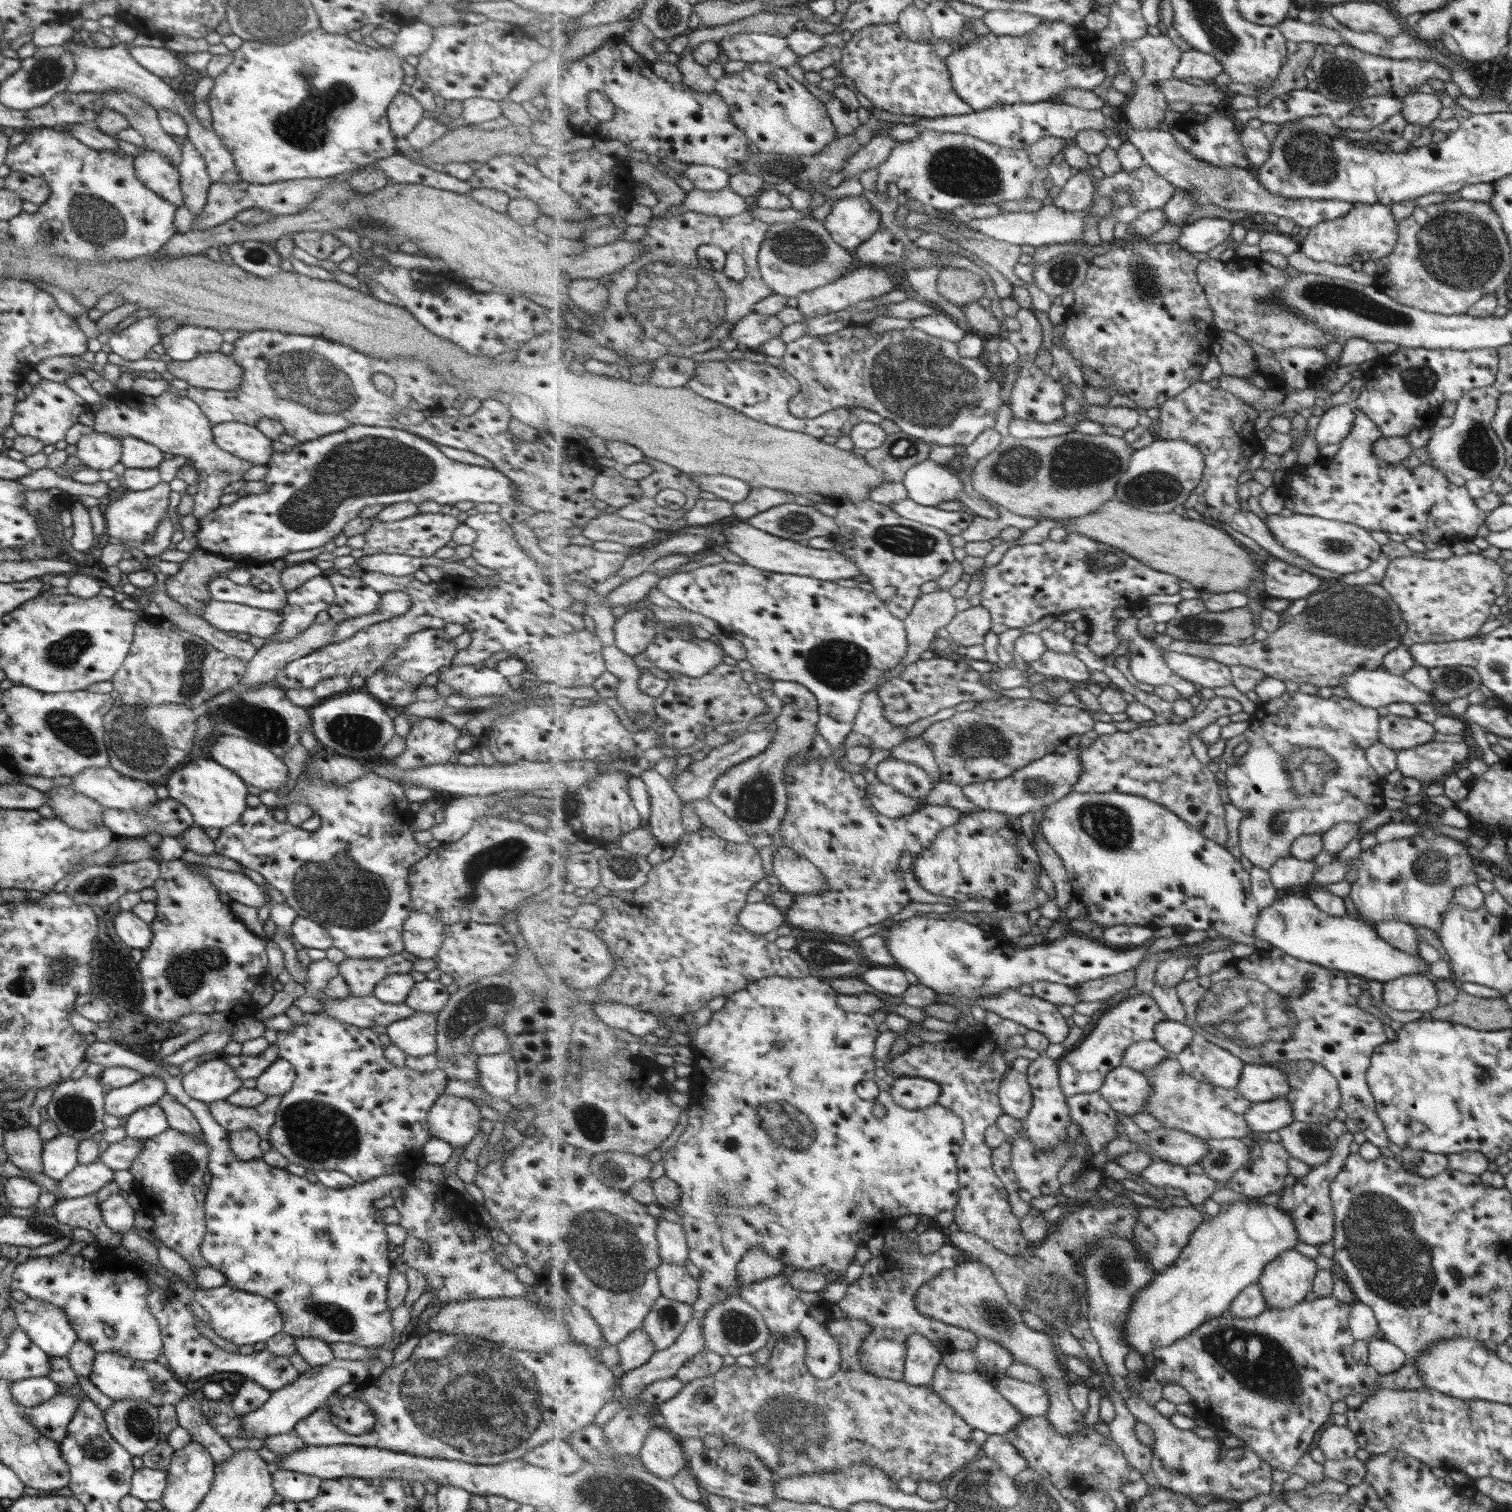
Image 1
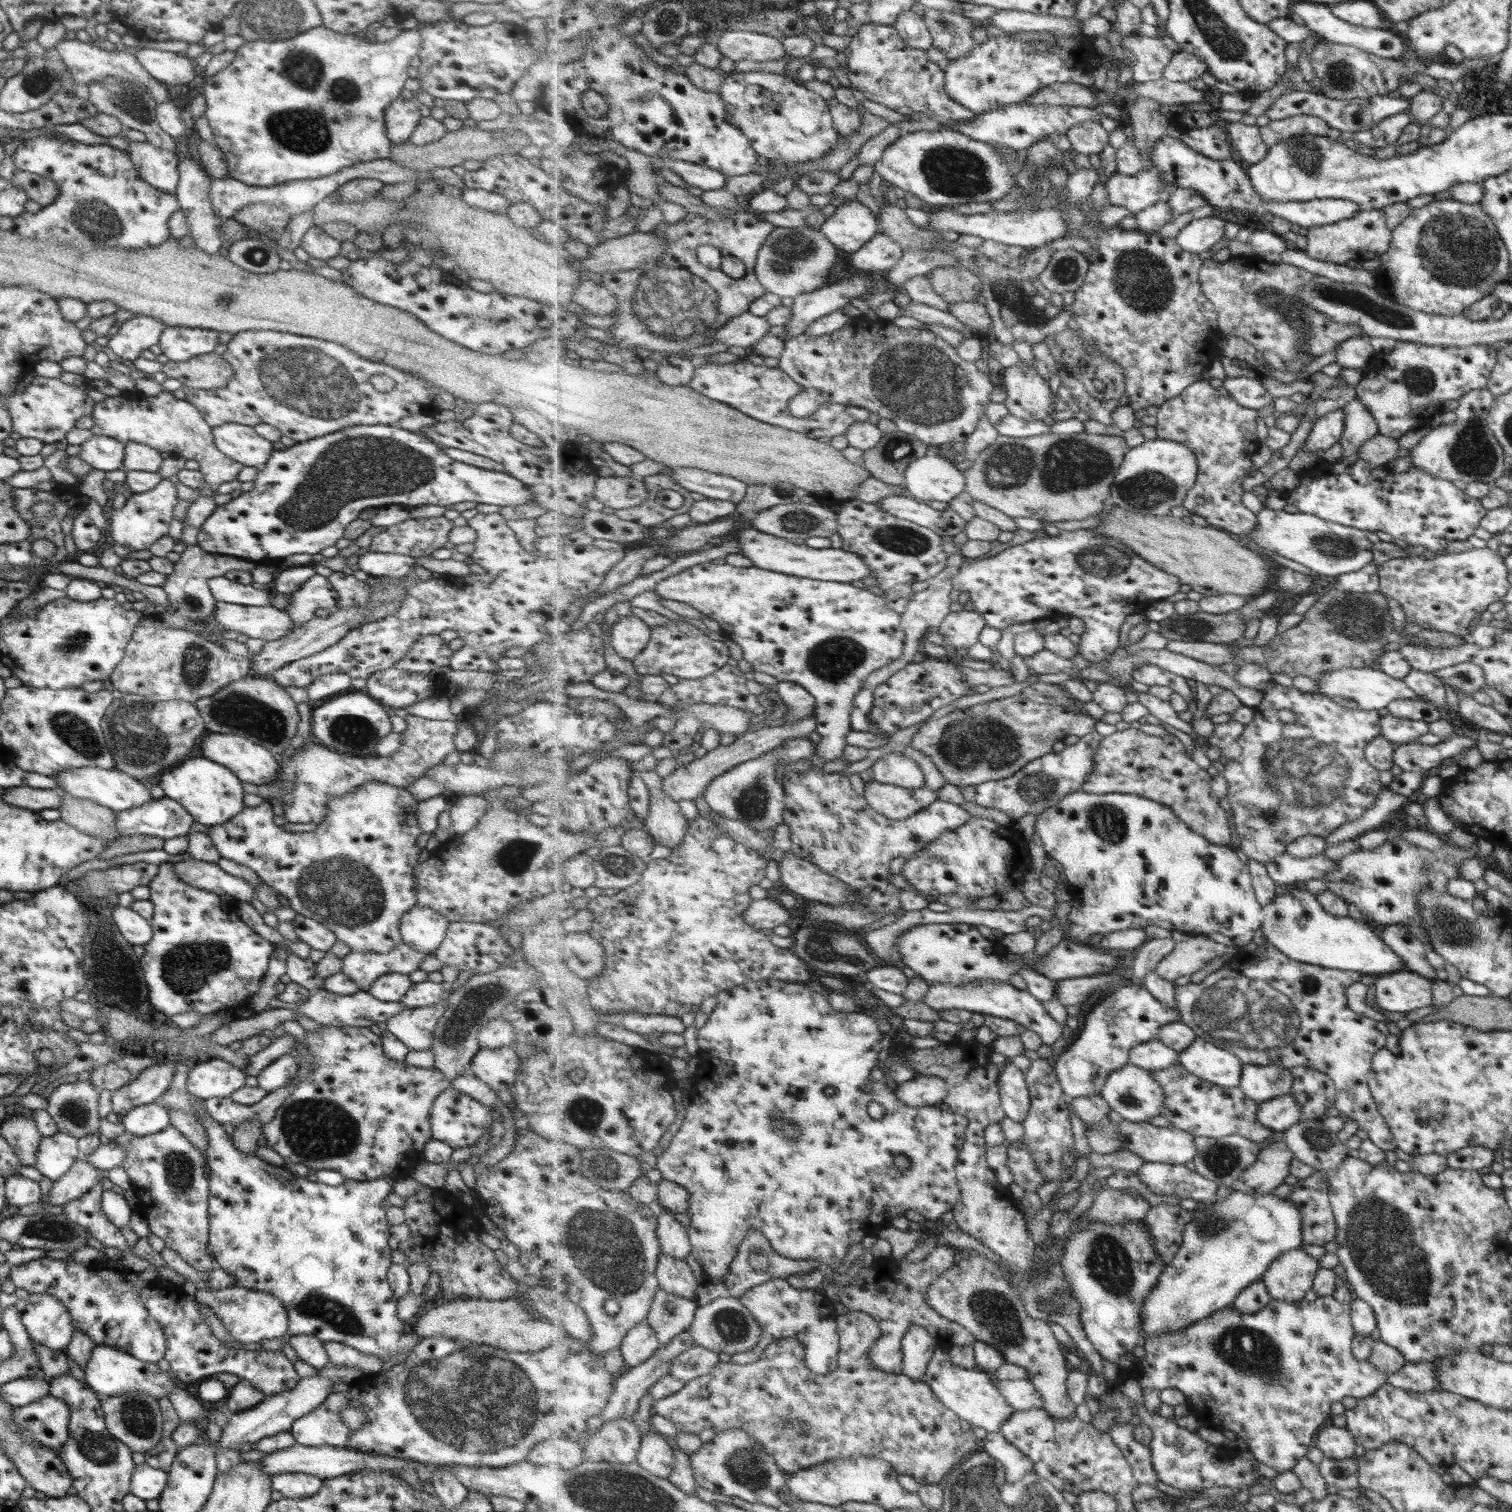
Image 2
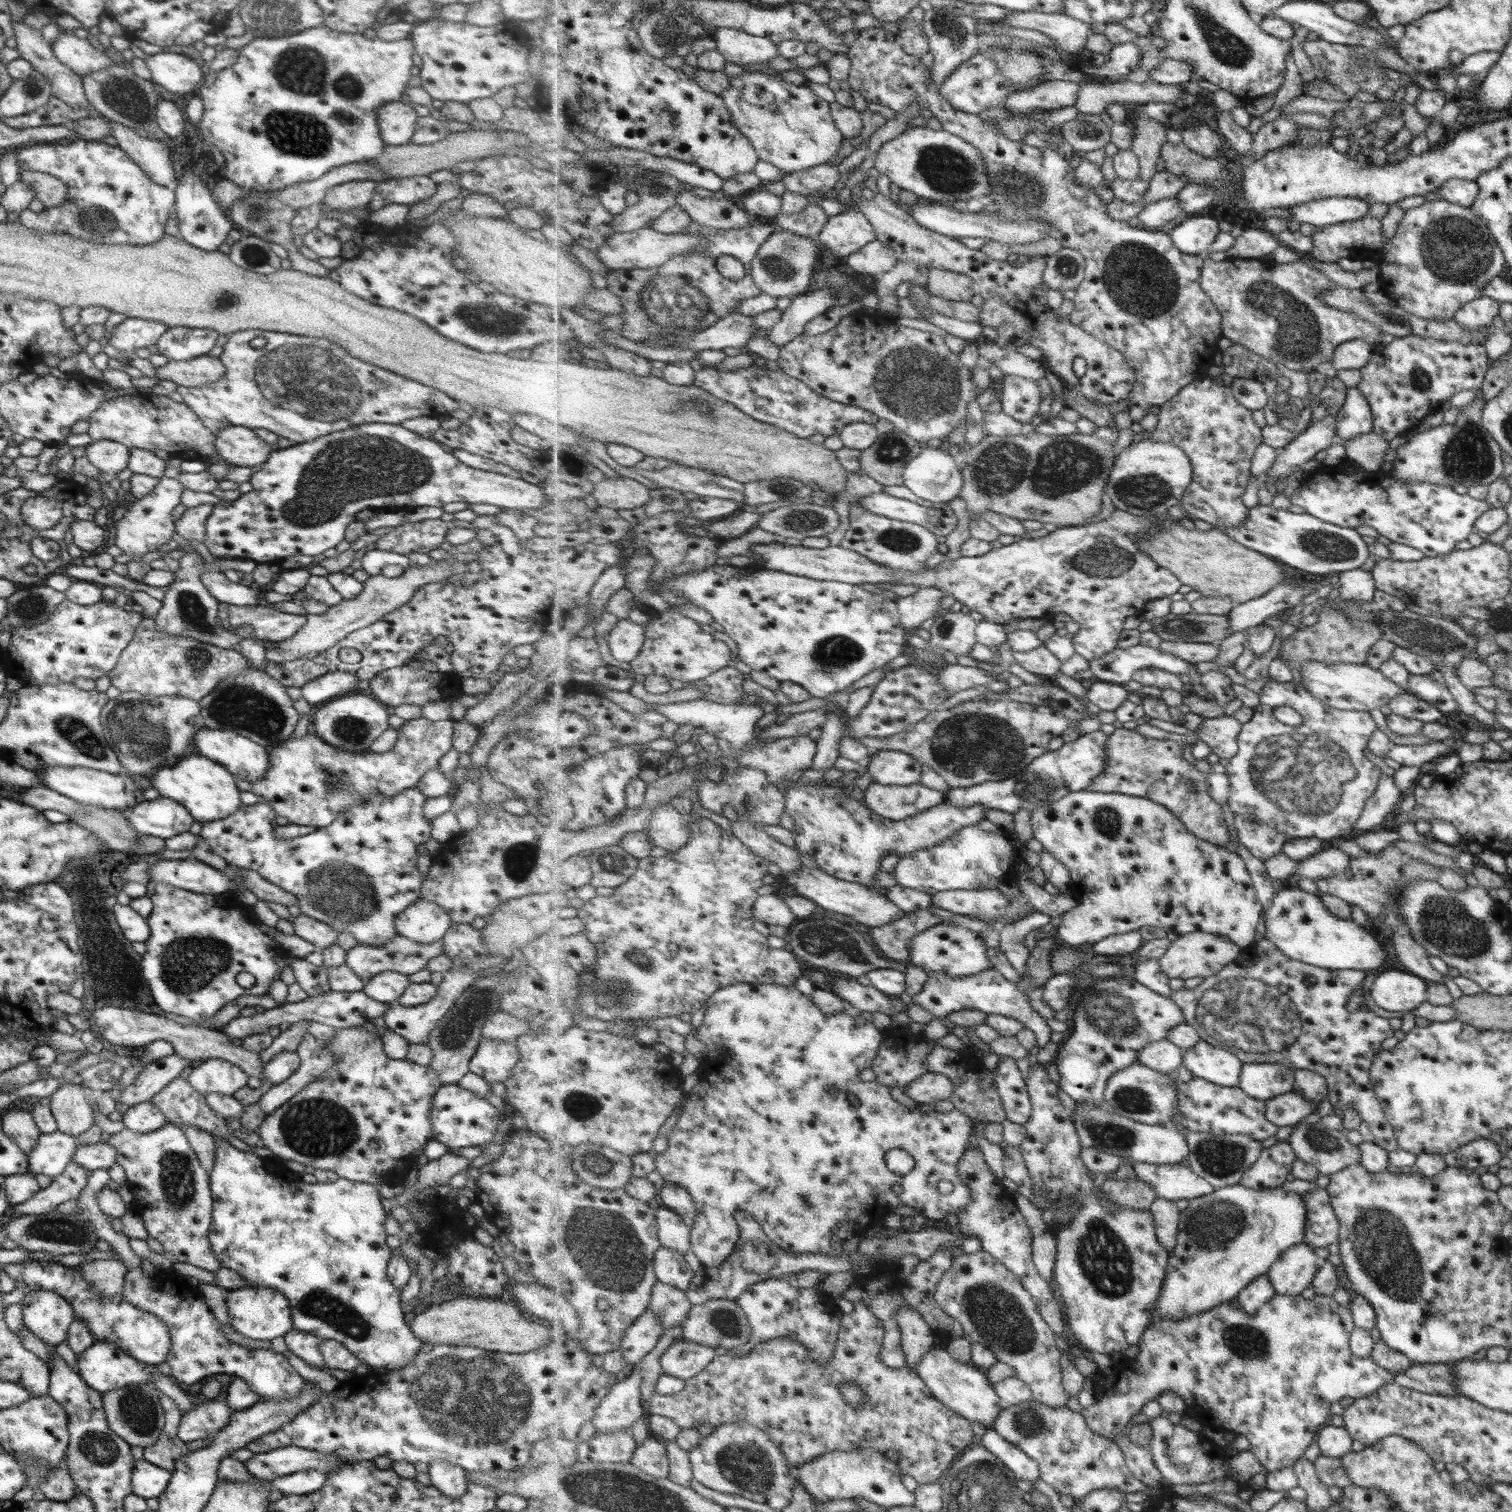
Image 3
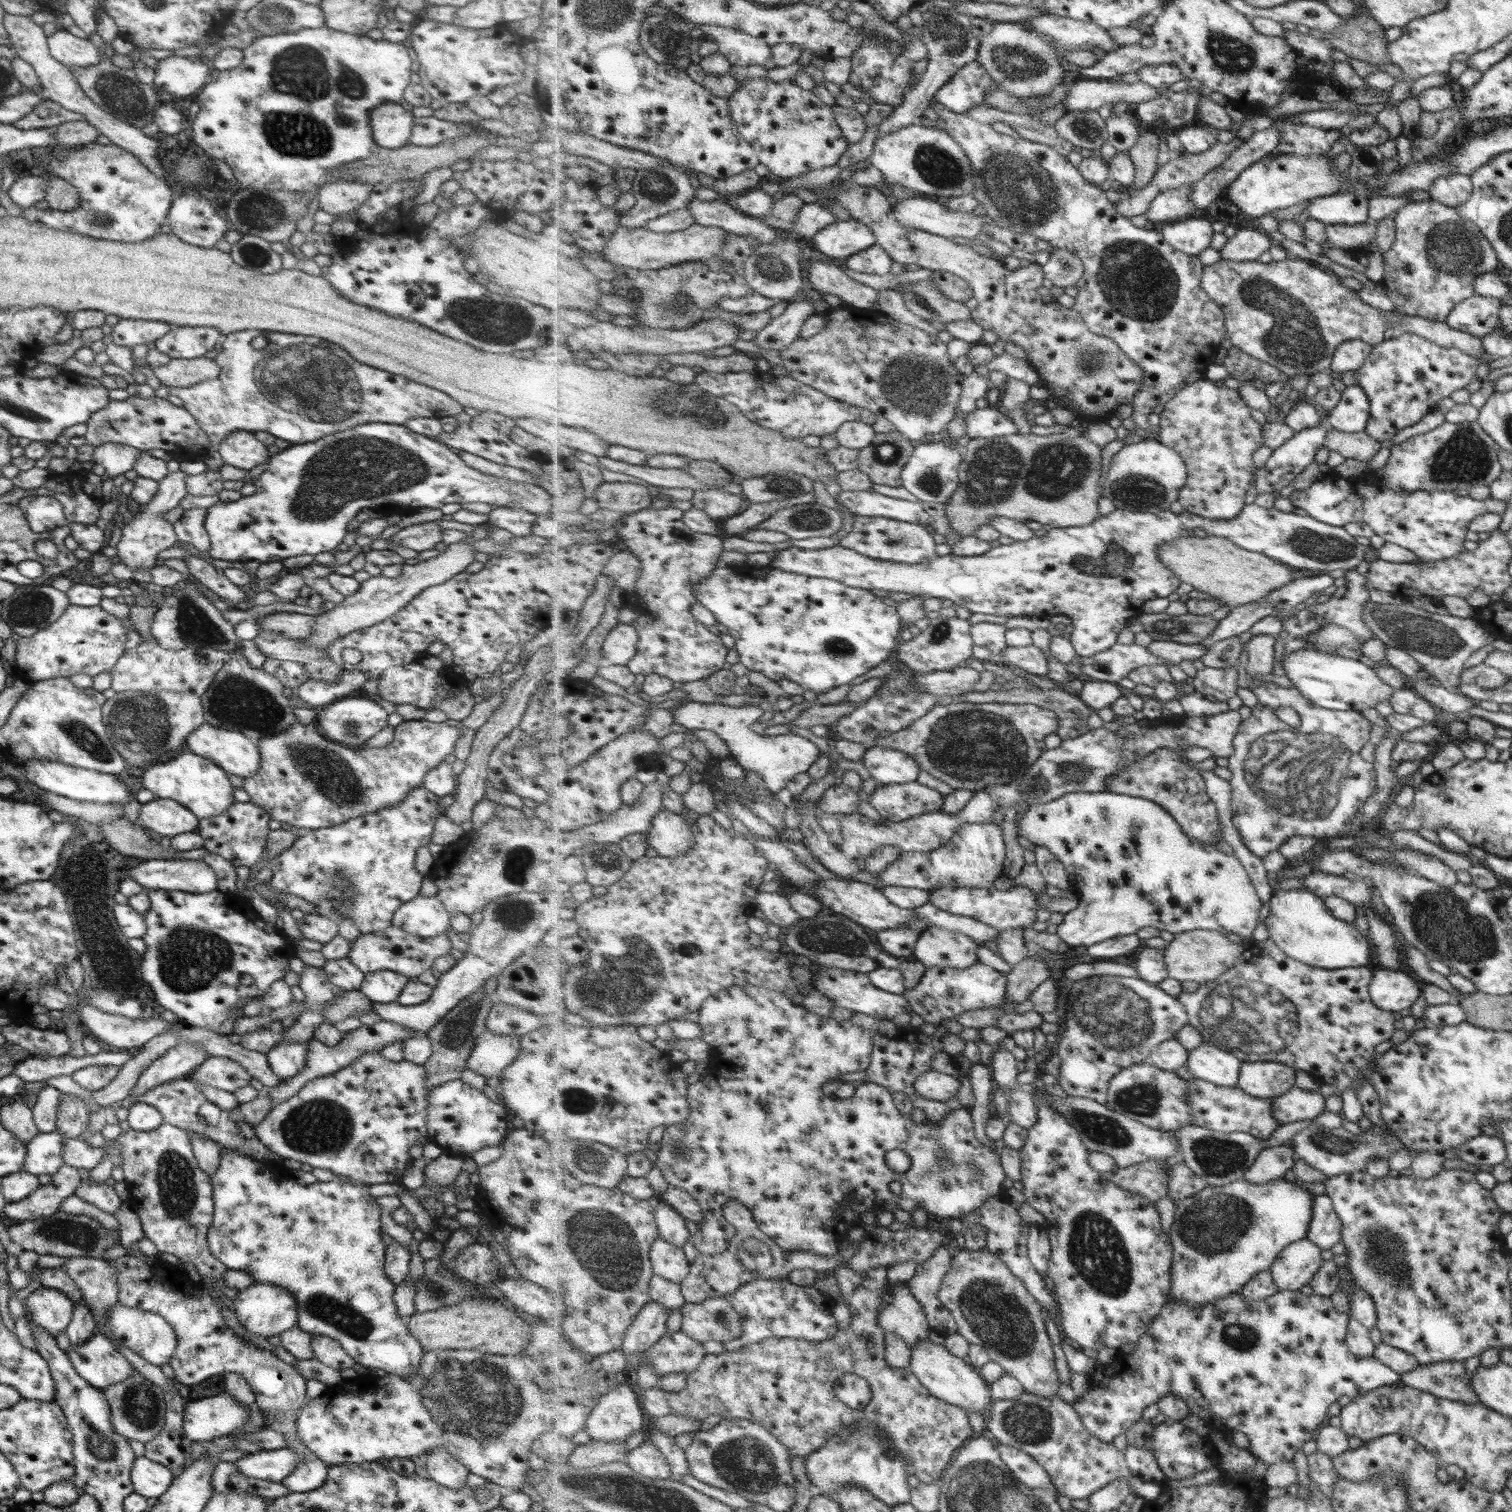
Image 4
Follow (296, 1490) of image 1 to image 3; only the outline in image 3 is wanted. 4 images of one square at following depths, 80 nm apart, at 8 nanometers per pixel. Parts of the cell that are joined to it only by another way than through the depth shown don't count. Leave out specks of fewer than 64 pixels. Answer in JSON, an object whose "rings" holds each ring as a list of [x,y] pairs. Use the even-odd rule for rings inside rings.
{"rings":[[[302,1470],[294,1474],[287,1474],[271,1482],[271,1487],[282,1495],[312,1494],[323,1487],[326,1475],[316,1470]]]}

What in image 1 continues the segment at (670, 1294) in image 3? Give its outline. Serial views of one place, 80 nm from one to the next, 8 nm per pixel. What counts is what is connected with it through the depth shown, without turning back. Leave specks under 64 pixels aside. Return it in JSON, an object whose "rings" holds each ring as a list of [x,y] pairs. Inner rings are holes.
{"rings":[[[661,1296],[647,1315],[642,1328],[655,1343],[655,1349],[661,1351],[677,1342],[692,1316],[691,1304]]]}

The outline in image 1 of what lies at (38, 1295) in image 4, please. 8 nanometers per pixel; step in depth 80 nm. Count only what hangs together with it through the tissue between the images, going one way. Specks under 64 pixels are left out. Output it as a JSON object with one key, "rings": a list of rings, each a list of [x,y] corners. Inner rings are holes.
{"rings":[[[12,1297],[8,1299],[8,1306],[14,1310],[18,1327],[43,1353],[57,1358],[69,1354],[77,1338],[60,1308],[35,1298],[19,1303]]]}

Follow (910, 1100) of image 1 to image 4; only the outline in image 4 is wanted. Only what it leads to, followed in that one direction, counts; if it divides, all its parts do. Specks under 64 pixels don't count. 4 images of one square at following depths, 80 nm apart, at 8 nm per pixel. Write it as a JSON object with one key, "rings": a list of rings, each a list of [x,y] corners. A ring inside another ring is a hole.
{"rings":[[[932,1070],[922,1074],[914,1084],[917,1091],[923,1098],[931,1100],[949,1100],[955,1098],[958,1090],[961,1089],[962,1083],[954,1075],[945,1074],[938,1070]]]}

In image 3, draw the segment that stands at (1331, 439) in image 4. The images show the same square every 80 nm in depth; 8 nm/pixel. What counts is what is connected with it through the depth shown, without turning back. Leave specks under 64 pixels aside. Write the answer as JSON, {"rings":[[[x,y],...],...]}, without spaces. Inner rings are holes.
{"rings":[[[1373,432],[1341,441],[1346,462],[1353,462],[1370,473],[1379,472],[1383,455],[1388,448],[1387,443],[1388,441]]]}

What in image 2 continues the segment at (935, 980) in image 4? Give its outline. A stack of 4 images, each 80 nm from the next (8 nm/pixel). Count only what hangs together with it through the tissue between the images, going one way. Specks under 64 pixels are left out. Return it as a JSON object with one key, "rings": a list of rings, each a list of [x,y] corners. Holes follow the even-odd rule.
{"rings":[[[978,980],[973,984],[945,984],[944,982],[936,982],[930,985],[929,994],[923,1001],[931,1009],[936,1012],[941,1010],[969,1010],[970,1012],[979,1012],[998,1016],[1001,1018],[1009,1018],[1022,1024],[1029,1030],[1037,1032],[1041,1035],[1044,1044],[1053,1046],[1059,1038],[1066,1036],[1067,1030],[1065,1026],[1061,1026],[1043,1006],[1043,1002],[1035,998],[1034,994],[1026,988],[1020,990],[1015,988],[1009,982],[1002,980]]]}

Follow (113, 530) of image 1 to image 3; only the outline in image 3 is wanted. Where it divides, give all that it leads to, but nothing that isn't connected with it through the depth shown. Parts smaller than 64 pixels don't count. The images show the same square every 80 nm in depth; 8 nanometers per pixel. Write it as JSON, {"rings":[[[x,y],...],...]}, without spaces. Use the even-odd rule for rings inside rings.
{"rings":[[[161,476],[151,492],[135,499],[126,507],[126,511],[121,510],[118,521],[114,524],[115,538],[113,544],[120,548],[122,554],[126,554],[131,559],[141,560],[142,554],[154,551],[160,544],[167,542],[174,533],[171,510],[175,508],[176,504],[179,504],[183,492],[185,490],[175,478]]]}

